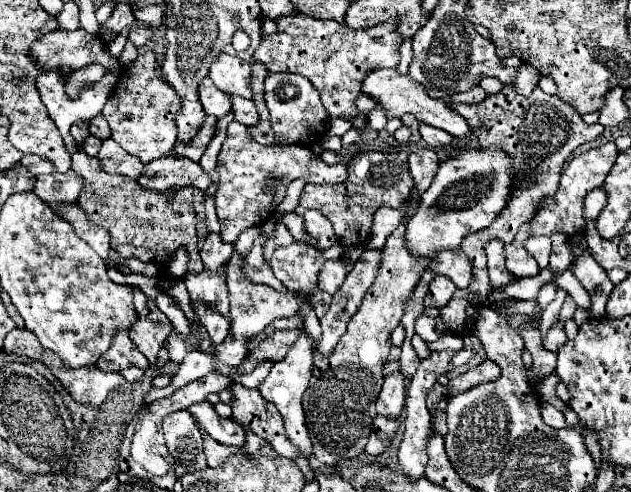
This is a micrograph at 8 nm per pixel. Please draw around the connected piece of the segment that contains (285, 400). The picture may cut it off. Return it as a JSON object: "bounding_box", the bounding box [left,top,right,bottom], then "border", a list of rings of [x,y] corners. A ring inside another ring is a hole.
{"bounding_box":[257,332,313,456],"border":[[[303,332],[301,338],[295,342],[295,346],[289,350],[287,358],[277,362],[271,368],[271,372],[267,374],[267,378],[257,388],[267,402],[273,402],[277,406],[277,410],[283,416],[289,440],[295,446],[299,446],[299,450],[307,456],[311,456],[311,440],[309,440],[309,432],[307,432],[307,426],[305,426],[305,414],[303,414],[303,408],[301,408],[301,398],[303,398],[303,392],[309,384],[311,368],[313,368],[313,346],[311,346],[311,338]]]}

